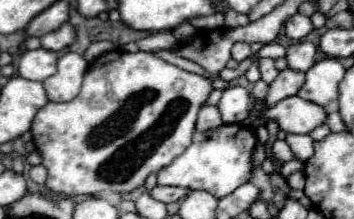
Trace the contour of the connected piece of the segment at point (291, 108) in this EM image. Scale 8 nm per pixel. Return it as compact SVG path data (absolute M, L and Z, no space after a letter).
M290 96L280 100L276 106L262 110L262 102L256 102L254 108L250 110L250 116L244 120L244 124L252 126L254 116L264 114L266 120L278 120L280 128L284 132L294 132L294 134L310 134L314 128L322 126L326 122L328 112L324 106L314 104L310 100L302 100L300 96Z

